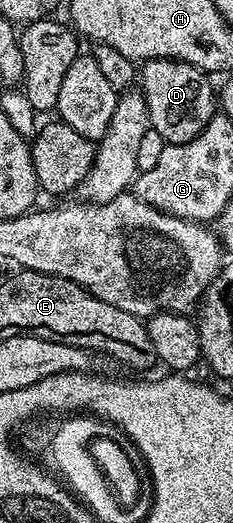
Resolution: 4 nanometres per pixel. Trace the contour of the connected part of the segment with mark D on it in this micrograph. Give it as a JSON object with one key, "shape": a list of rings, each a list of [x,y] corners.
{"shape":[[[159,57],[146,62],[141,69],[141,92],[147,104],[147,120],[150,128],[156,129],[168,145],[180,145],[198,137],[207,128],[217,113],[217,97],[207,86],[208,78],[202,69],[184,61]]]}

